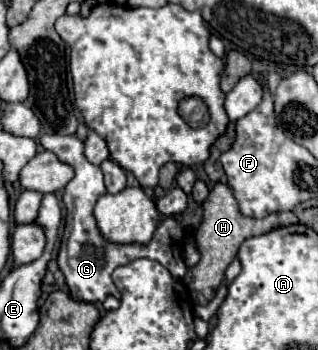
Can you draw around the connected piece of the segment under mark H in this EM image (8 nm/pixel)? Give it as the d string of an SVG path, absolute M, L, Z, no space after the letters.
M216 183L216 187L210 191L210 195L206 197L206 201L202 203L202 223L196 229L196 247L200 253L200 261L190 269L190 291L194 291L202 301L200 303L208 303L214 297L214 291L220 287L222 279L224 279L224 271L230 265L230 261L236 257L238 247L244 239L254 237L254 235L264 235L276 227L288 227L298 223L298 217L288 211L288 213L274 213L268 215L266 219L250 219L244 217L238 211L238 203L230 191L228 185L224 183Z

